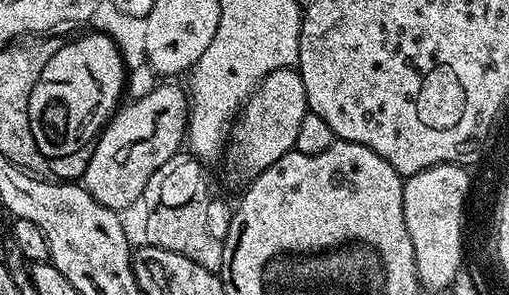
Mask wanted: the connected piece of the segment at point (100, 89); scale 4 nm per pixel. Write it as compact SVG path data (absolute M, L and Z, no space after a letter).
M90 34L81 36L76 43L67 41L57 50L29 97L29 125L38 149L48 160L79 154L120 106L119 94L125 91L123 58L109 36Z

